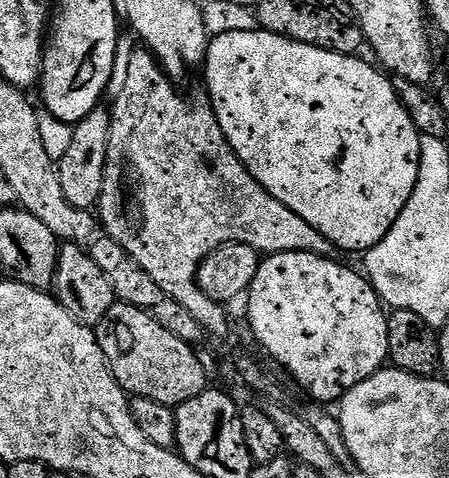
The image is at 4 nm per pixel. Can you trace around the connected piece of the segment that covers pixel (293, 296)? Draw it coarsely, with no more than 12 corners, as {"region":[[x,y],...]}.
{"region":[[265,256],[244,299],[259,345],[319,405],[383,370],[365,274]]}

